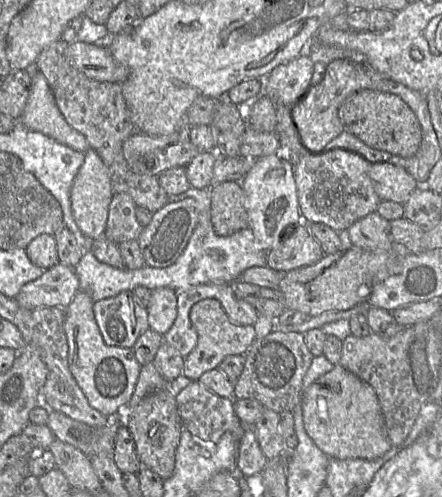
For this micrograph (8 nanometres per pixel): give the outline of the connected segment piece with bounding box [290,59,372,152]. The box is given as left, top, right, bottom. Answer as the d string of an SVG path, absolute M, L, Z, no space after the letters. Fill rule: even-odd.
M335 59L329 62L322 80L310 86L307 92L291 108L291 117L298 130L300 142L311 152L323 152L325 146L343 131L338 111L341 104L352 94L372 89L367 66L356 59Z

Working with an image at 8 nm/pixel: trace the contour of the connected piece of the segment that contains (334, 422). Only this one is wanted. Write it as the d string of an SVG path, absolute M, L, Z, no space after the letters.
M340 364L306 389L302 415L307 435L330 459L372 460L391 447L375 390Z

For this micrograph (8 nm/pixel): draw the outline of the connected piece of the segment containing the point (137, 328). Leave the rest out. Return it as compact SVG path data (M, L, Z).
M132 291L94 302L93 312L104 342L109 346L133 348L139 336L149 328L148 313Z

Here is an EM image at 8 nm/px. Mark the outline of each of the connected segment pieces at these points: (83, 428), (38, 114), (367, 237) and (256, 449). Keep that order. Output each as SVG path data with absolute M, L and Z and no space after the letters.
M50 411L46 425L53 432L55 439L73 445L88 457L113 456L121 418L107 417L107 423L104 426L94 427L72 419L61 412Z
M36 65L28 67L25 71L29 72L31 87L26 106L19 121L31 131L44 134L54 141L68 146L75 151L86 153L90 149L89 143L85 136L73 129L62 116L43 73L37 69Z
M372 212L355 222L349 229L354 247L369 251L387 251L393 247L389 222L377 212Z
M246 427L239 443L237 467L240 475L249 478L261 474L269 461L263 454L253 427Z

